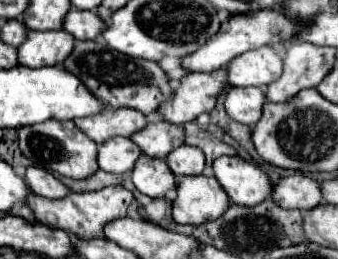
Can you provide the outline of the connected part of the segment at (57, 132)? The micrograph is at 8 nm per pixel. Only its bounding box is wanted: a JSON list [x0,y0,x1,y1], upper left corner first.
[17,119,99,179]

